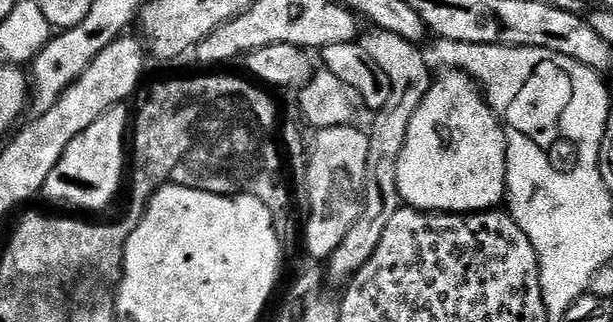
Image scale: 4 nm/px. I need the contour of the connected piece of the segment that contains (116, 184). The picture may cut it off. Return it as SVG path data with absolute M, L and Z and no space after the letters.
M117 105L107 111L90 129L78 133L70 145L62 153L58 165L50 169L50 177L46 177L46 185L43 189L45 196L49 195L52 199L57 199L60 203L69 203L72 207L85 207L88 211L100 211L116 194L120 191L120 182L126 179L126 132L130 127L130 111L124 105Z

